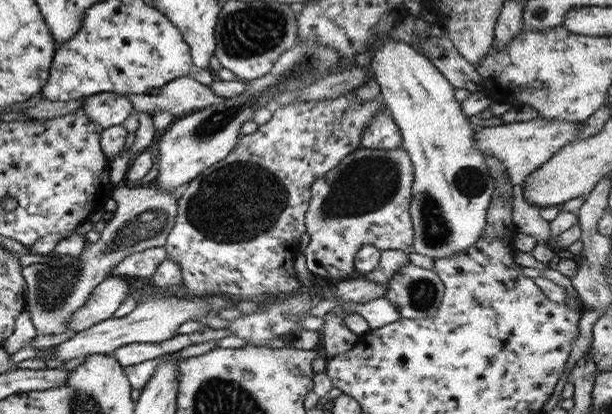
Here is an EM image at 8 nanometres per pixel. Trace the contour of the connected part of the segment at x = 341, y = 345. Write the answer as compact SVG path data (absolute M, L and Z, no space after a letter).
M325 313L322 316L323 326L319 330L321 334L319 347L327 359L353 348L357 334L351 331L345 321L337 316Z

